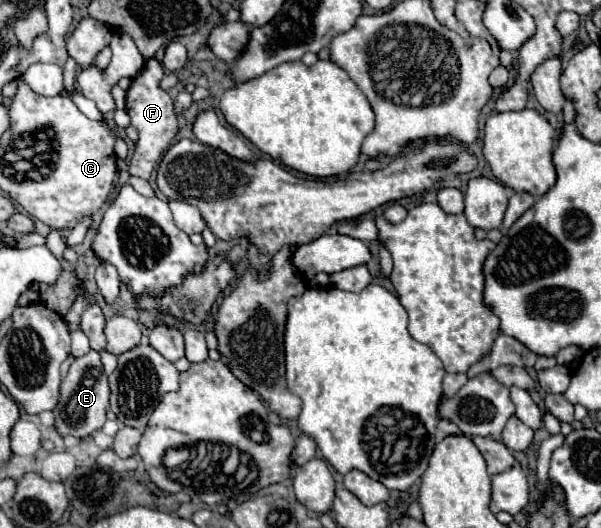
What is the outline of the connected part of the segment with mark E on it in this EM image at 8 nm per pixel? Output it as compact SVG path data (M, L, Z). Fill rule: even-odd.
M90 351L84 357L78 357L72 365L68 375L62 379L60 385L60 399L58 405L54 407L54 427L56 431L66 437L78 437L78 439L88 439L94 431L102 429L106 423L106 413L108 413L108 399L110 399L110 387L108 387L108 375L102 367L100 355L96 351Z

